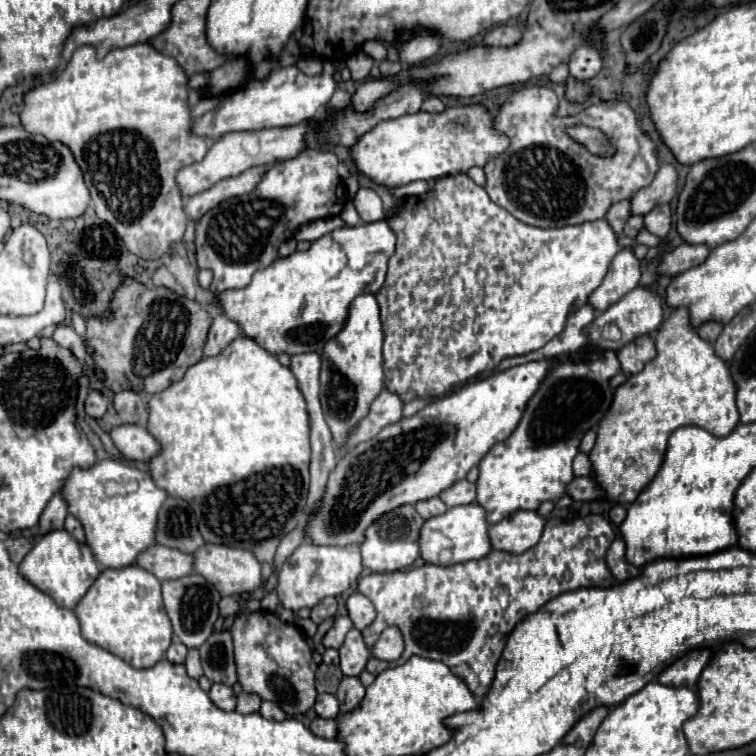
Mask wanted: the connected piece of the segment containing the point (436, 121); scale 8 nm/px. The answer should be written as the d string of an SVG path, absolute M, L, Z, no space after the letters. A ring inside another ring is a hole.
M460 106L460 108L446 108L442 114L428 114L416 112L406 114L400 118L390 118L378 122L372 130L358 136L356 144L350 146L350 158L354 168L370 178L374 184L386 188L398 188L414 180L434 180L448 174L468 172L472 166L484 166L488 158L500 156L508 148L508 138L492 128L492 116L482 106Z

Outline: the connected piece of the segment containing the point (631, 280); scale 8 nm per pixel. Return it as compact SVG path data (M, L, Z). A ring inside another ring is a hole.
M622 248L604 276L602 284L592 292L588 302L598 310L606 310L618 302L626 292L634 290L640 282L640 260L634 256L632 248Z

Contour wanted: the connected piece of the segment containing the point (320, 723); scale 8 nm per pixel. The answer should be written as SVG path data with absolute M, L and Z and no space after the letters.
M316 718L310 722L310 730L320 736L320 738L336 738L338 728L336 728L336 720L324 720L324 718Z

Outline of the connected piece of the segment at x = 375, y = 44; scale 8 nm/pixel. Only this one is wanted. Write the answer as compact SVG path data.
M376 40L367 41L363 45L363 51L370 55L375 61L382 61L387 56L385 45Z

